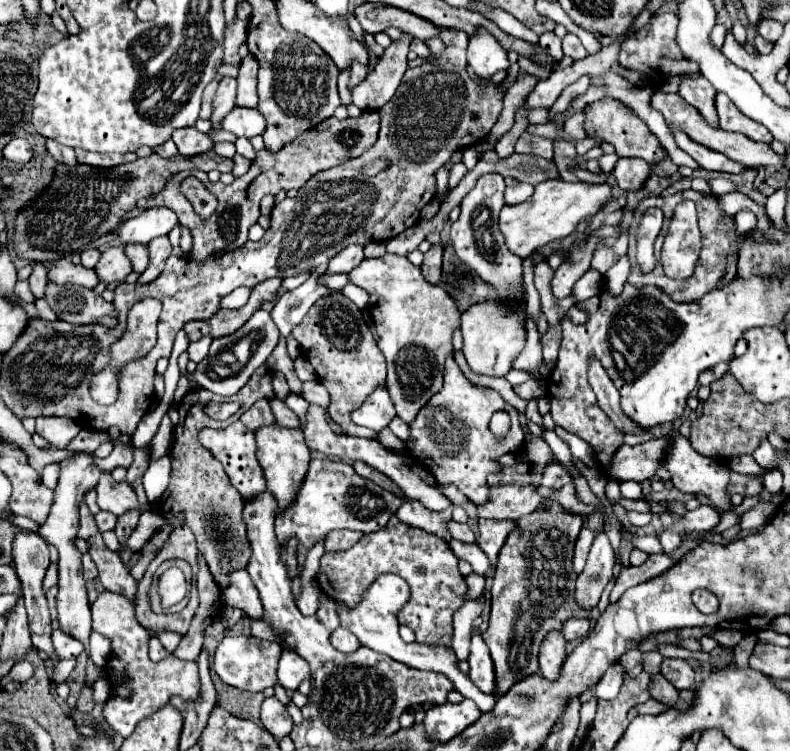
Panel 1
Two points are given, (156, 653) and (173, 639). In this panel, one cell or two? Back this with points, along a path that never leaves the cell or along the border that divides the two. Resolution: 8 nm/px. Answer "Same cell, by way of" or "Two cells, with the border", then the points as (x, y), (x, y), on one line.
Two cells, with the border (151, 634), (153, 634), (162, 643), (162, 646), (164, 646), (164, 648), (166, 648), (168, 652), (174, 654)

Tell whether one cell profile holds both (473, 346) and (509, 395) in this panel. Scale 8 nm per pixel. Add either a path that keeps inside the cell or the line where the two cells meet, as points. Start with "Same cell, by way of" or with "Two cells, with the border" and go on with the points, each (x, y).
Two cells, with the border (462, 352), (472, 372), (484, 376), (505, 377)

